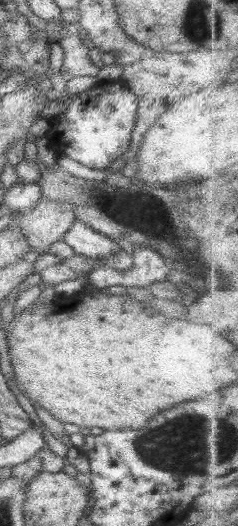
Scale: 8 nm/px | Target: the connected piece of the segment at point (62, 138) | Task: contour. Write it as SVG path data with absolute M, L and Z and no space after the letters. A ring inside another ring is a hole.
M121 80L99 81L89 91L64 97L65 110L49 118L50 129L43 143L55 149L55 155L67 155L91 169L107 169L130 147L138 108L137 96Z

